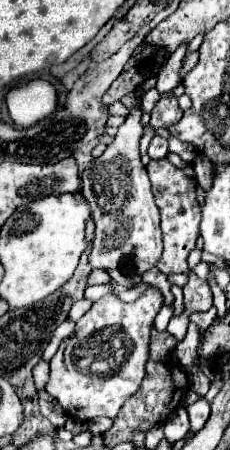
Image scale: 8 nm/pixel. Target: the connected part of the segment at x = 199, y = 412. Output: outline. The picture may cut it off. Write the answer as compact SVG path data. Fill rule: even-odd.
M200 397L196 403L188 405L186 411L188 411L188 415L190 415L190 423L192 423L190 431L196 433L198 429L204 427L204 423L206 423L208 417L210 417L210 403L208 403L204 397Z

